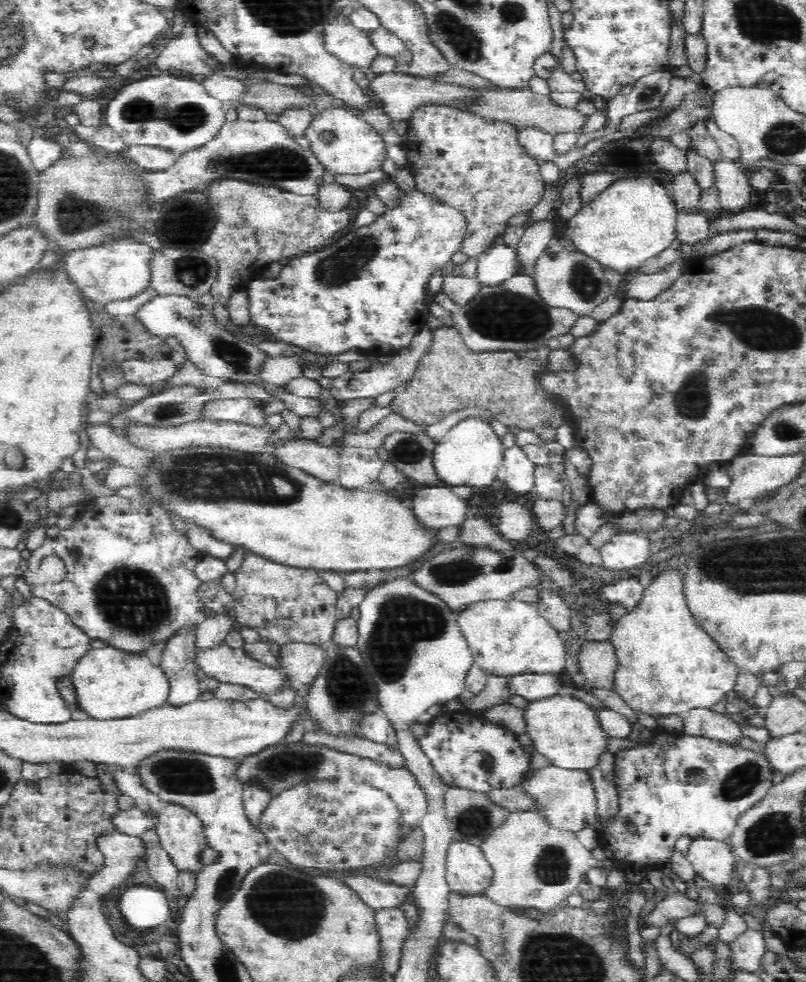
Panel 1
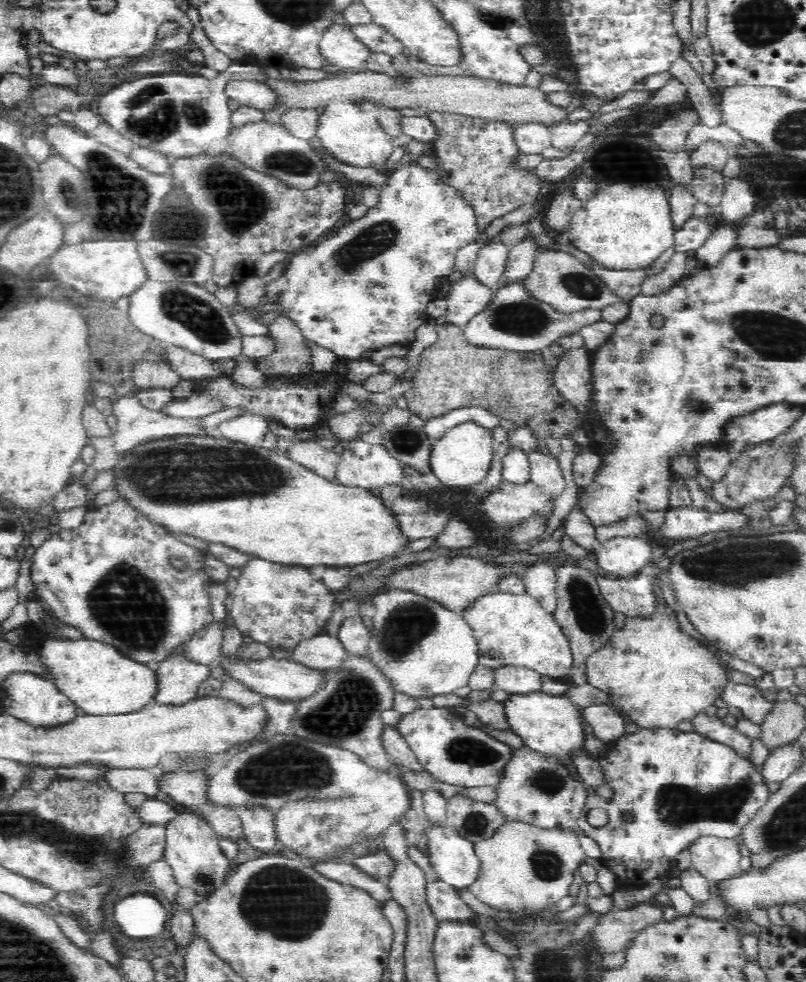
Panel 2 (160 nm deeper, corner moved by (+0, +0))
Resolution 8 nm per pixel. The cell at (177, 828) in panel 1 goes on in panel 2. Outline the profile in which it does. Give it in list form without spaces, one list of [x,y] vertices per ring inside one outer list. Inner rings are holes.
[[[180,810],[174,814],[174,818],[165,826],[164,859],[173,868],[174,876],[180,886],[190,886],[196,892],[199,899],[205,899],[215,890],[218,890],[225,882],[224,872],[229,860],[219,848],[219,838],[215,836],[212,828],[198,815],[190,814],[187,810]]]

